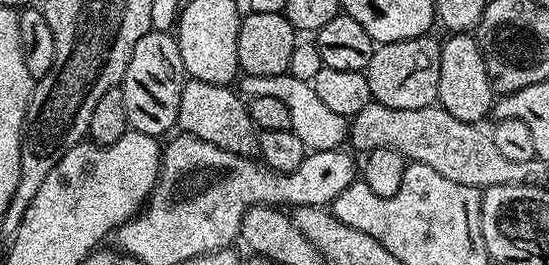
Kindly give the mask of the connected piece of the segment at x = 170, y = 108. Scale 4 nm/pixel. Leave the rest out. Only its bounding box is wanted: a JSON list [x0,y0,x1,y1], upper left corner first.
[122,31,187,138]

